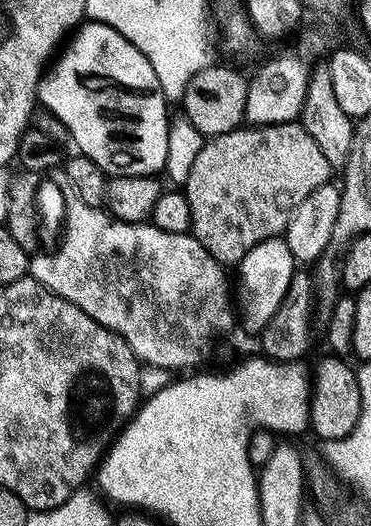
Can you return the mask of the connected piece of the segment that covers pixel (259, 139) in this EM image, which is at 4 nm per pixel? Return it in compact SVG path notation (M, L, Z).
M298 122L269 124L263 128L243 126L228 134L209 137L196 155L184 185L192 234L219 264L238 266L258 243L285 233L296 206L300 206L312 190L331 183L330 172L332 166L328 158L324 158L324 150L316 146L316 138L312 138L312 134L308 134Z

